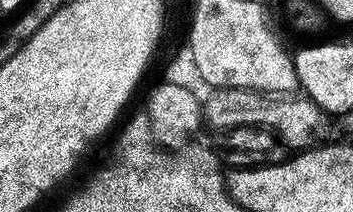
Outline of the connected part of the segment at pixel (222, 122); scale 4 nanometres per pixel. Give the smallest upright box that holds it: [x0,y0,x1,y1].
[203,89,333,150]

